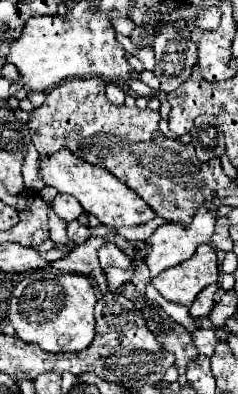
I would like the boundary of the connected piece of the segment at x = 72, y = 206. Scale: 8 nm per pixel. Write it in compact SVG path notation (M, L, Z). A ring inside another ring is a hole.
M61 193L53 199L51 207L53 207L53 211L55 211L61 219L65 219L65 221L73 221L73 219L77 219L77 217L83 213L81 205L79 205L71 195L61 195Z

